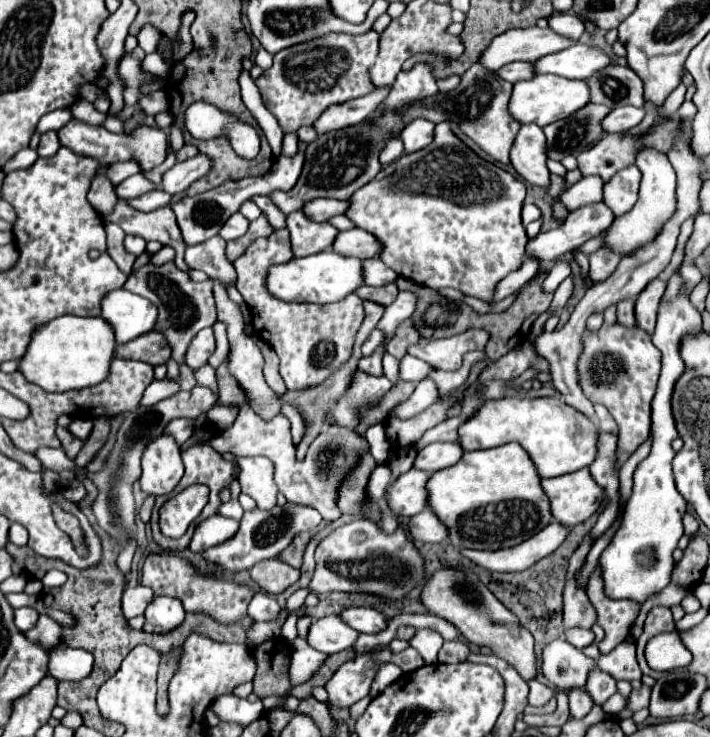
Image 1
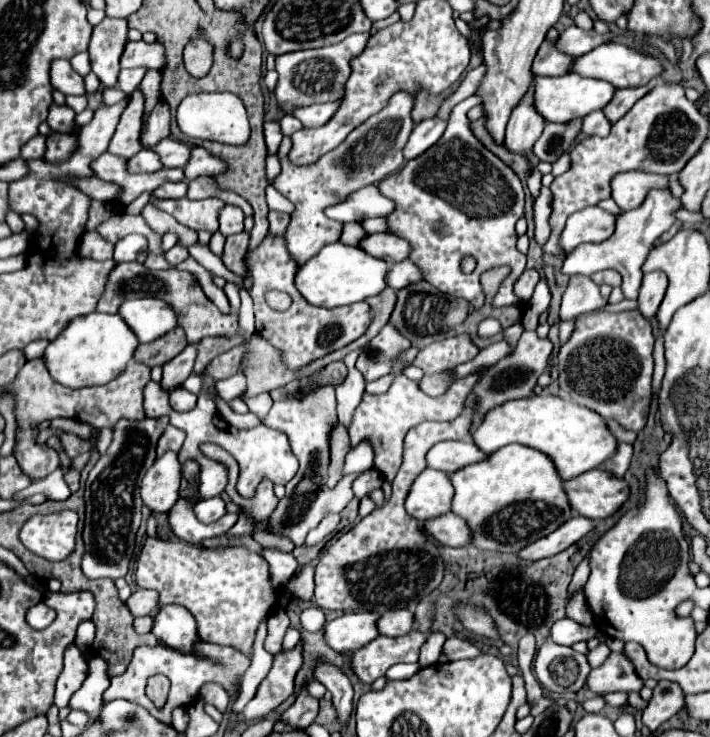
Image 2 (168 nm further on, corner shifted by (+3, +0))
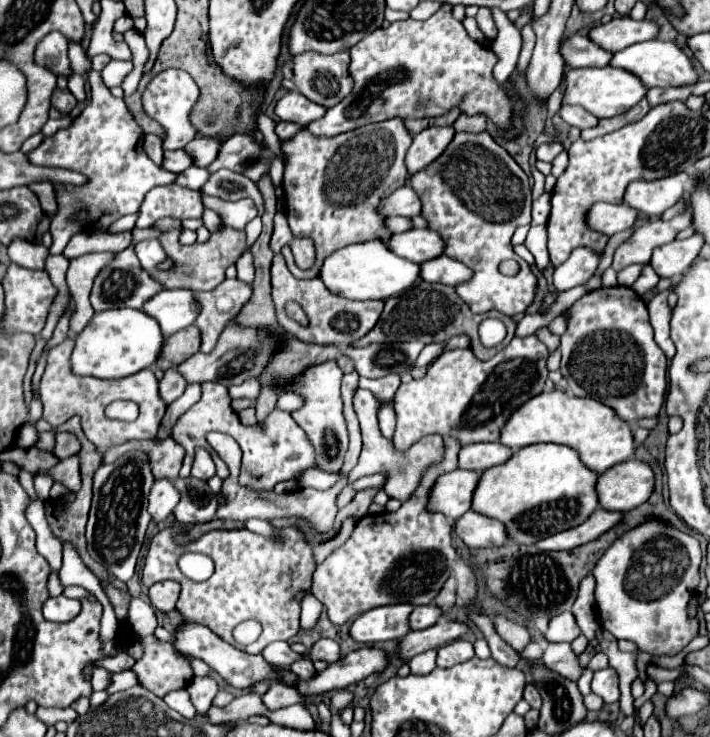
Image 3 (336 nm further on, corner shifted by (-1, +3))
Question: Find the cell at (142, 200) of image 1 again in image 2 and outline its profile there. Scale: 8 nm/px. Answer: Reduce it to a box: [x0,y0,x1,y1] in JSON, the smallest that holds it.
[151,182,187,200]

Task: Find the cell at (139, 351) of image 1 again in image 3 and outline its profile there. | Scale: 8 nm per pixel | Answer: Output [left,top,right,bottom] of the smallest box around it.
[157,325,201,371]

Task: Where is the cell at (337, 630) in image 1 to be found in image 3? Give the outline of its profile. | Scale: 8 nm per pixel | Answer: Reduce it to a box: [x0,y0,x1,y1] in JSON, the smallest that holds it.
[351,605,413,643]

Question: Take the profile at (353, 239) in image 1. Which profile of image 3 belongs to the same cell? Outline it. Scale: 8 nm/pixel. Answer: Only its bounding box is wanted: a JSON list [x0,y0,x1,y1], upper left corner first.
[385,229,445,263]

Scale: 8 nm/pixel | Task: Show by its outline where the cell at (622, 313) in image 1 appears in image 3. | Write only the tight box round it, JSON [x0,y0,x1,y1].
[553,247,601,293]

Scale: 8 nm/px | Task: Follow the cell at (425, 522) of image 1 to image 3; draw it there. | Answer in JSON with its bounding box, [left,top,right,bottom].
[455,511,509,549]

